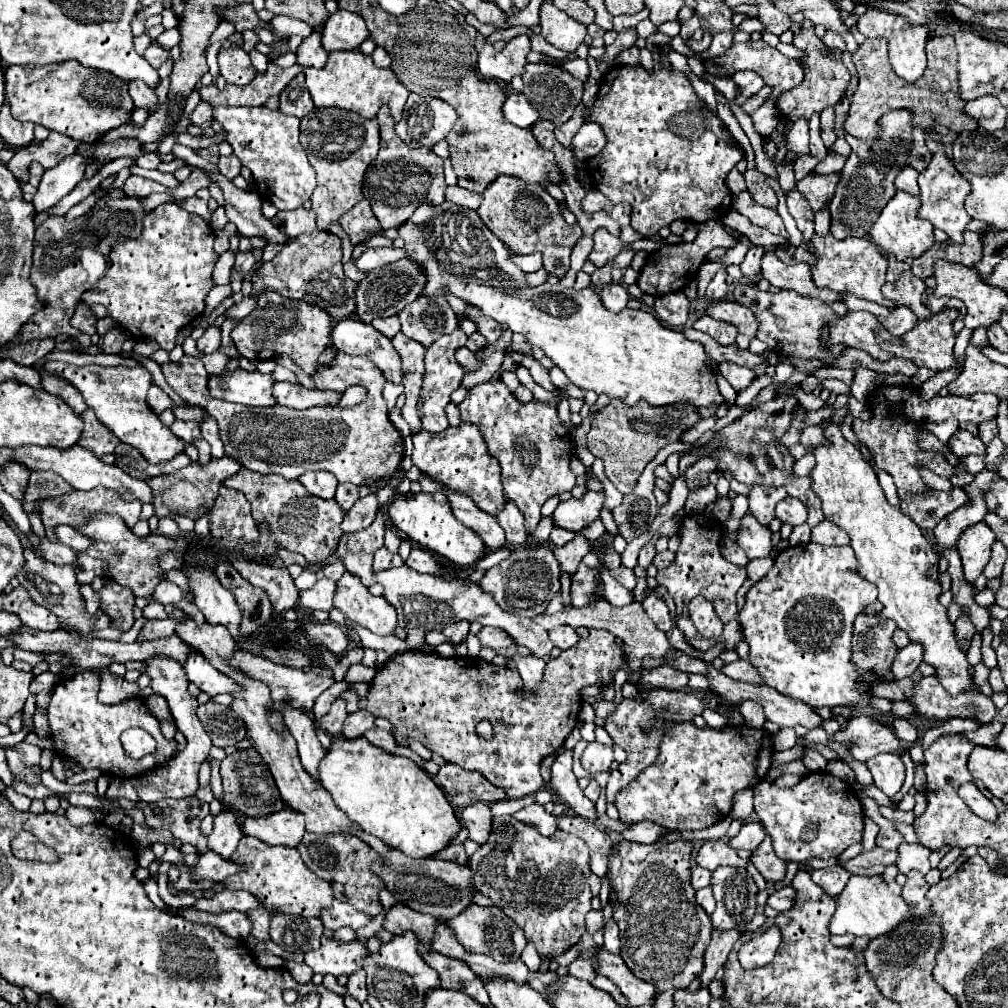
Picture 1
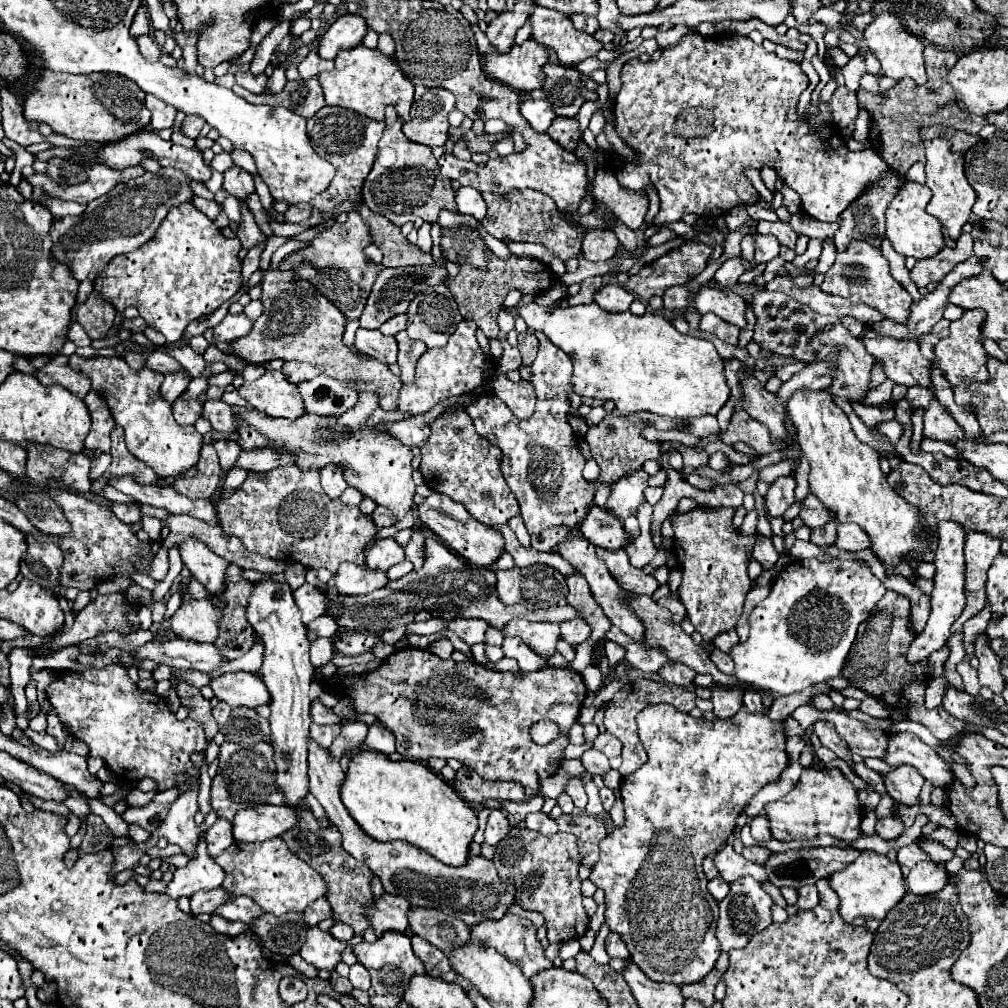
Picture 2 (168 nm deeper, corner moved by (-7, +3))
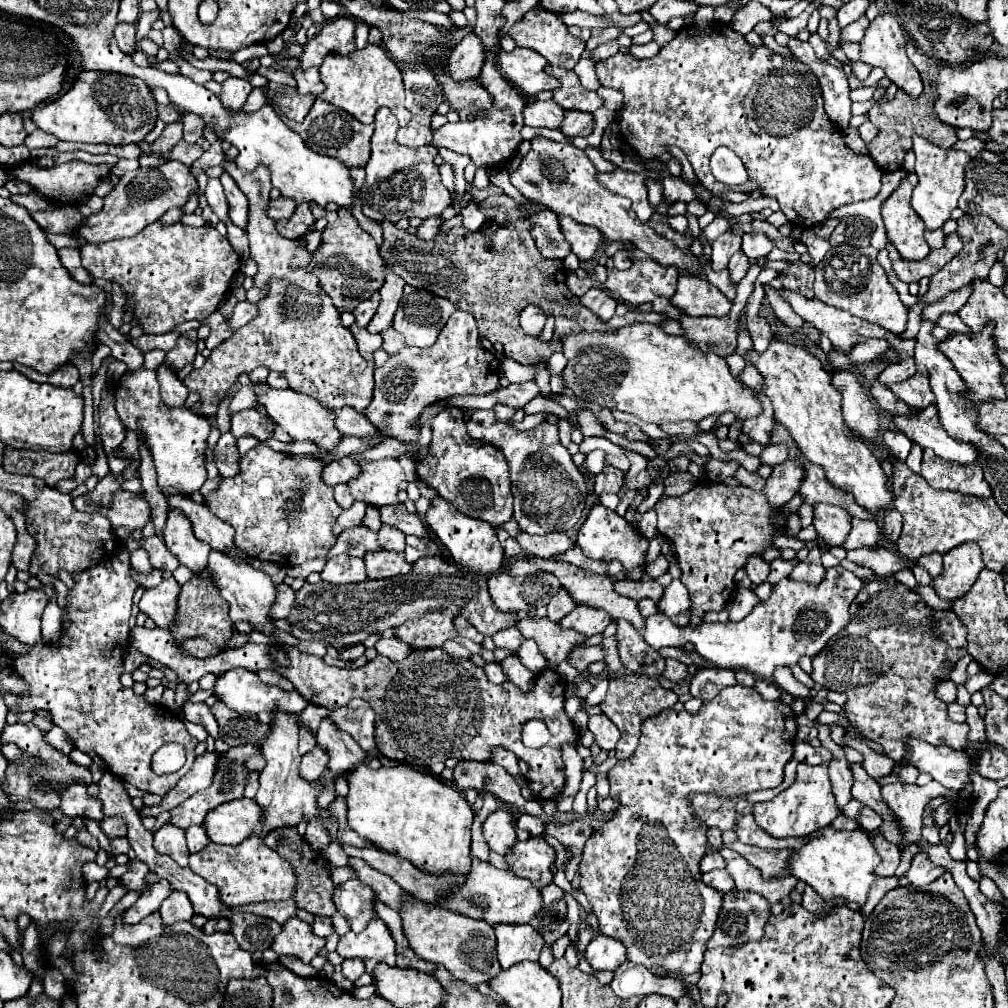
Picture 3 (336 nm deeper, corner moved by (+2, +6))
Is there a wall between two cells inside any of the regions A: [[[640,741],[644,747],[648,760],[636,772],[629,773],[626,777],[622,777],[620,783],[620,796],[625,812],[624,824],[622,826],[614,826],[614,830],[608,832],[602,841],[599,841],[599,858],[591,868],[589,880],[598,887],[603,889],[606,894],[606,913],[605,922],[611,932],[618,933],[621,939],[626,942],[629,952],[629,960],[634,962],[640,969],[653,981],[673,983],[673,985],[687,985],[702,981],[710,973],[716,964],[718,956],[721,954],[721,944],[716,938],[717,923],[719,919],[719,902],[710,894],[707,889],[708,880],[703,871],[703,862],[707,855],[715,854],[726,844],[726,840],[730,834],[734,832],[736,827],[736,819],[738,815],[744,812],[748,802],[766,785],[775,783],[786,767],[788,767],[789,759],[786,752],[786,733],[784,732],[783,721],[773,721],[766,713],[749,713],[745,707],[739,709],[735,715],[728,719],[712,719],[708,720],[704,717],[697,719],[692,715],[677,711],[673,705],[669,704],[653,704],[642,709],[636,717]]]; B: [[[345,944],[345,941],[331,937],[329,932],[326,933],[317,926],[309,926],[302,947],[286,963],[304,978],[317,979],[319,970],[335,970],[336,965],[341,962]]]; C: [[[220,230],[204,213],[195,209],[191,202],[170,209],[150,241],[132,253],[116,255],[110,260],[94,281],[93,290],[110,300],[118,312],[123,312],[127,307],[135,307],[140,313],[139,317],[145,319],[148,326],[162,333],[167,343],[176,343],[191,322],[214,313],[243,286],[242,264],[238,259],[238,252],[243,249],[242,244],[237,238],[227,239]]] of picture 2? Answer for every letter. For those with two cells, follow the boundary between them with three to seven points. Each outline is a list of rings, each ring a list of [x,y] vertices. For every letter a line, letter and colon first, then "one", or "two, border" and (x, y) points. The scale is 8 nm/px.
A: one
B: two, border (298, 952), (304, 959), (319, 969)
C: one

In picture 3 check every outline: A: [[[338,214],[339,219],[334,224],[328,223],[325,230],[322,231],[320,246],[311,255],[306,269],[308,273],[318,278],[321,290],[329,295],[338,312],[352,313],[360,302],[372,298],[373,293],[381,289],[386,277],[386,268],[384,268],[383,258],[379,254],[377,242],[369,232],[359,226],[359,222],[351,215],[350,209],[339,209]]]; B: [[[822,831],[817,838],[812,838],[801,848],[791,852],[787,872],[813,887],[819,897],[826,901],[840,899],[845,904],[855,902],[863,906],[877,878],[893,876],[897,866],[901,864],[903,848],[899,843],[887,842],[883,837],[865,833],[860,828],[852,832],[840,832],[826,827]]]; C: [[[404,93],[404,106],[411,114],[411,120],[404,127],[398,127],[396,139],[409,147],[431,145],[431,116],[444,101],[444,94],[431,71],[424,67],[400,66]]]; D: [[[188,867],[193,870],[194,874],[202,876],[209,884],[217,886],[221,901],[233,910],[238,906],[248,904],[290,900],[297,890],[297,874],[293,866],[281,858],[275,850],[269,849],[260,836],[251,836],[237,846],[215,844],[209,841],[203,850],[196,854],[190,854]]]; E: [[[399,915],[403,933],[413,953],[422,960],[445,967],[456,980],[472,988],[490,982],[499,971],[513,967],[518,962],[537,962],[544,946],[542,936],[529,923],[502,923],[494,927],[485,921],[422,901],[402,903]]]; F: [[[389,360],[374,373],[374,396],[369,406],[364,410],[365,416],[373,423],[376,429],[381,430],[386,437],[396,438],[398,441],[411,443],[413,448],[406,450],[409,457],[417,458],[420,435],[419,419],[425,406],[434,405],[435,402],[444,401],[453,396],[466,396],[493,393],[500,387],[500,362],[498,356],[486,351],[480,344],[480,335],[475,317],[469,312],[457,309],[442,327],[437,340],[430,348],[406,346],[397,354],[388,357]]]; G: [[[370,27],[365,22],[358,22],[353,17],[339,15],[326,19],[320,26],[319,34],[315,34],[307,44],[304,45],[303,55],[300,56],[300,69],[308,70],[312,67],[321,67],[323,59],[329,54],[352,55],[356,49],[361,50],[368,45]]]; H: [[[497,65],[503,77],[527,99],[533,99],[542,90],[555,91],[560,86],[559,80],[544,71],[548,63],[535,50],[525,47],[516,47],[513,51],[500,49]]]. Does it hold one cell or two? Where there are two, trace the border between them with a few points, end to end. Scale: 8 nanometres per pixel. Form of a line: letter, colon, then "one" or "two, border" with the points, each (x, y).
A: one
B: two, border (869, 834), (870, 842), (881, 859), (873, 871), (878, 876)
C: one
D: one
E: two, border (494, 927), (496, 958), (502, 968)
F: one
G: two, border (356, 21), (354, 27), (354, 44), (356, 48)
H: one

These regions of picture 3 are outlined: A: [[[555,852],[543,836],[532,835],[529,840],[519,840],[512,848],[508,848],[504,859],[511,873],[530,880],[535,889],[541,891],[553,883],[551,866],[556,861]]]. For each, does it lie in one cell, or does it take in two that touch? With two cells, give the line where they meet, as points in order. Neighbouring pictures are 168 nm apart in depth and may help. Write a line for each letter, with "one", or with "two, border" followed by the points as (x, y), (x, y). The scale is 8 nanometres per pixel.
A: one

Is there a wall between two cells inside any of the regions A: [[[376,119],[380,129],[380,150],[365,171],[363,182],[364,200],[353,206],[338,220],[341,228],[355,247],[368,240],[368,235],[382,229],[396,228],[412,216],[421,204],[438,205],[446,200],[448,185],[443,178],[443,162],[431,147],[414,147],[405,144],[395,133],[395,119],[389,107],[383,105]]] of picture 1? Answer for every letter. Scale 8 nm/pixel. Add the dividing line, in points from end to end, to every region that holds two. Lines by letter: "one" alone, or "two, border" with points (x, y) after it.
A: two, border (364, 199), (369, 202), (372, 213), (382, 228)

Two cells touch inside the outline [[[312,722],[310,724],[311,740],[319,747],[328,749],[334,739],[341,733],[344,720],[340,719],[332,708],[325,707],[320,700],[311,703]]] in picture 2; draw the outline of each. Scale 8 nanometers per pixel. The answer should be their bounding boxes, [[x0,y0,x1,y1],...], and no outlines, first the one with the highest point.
[[311,700,344,725],[310,723,341,749]]

